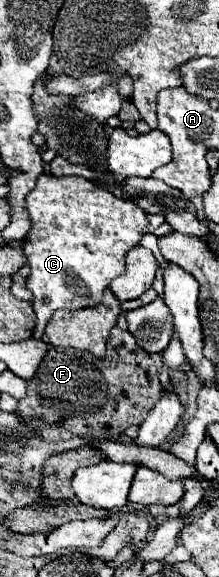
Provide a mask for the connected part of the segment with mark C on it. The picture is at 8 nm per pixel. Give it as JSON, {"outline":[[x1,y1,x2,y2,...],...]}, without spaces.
{"outline":[[40,175,36,187,26,197,26,209,32,219,32,229,24,237,24,255,32,269,26,289,32,293,32,305,36,315,33,337,42,339,44,325,56,309,84,309,102,303,102,293,110,281,122,275,126,253,142,239,142,231,148,227,146,213,132,199,118,199,110,191,86,181,78,175,54,177]]}

